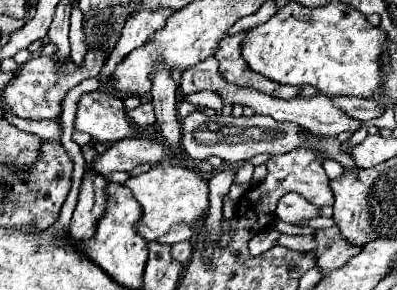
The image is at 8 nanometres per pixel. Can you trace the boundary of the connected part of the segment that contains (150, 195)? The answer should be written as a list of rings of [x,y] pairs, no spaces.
[[[161,163],[149,169],[147,173],[127,179],[125,187],[133,191],[133,197],[139,201],[143,209],[139,233],[147,241],[163,237],[173,225],[187,225],[187,227],[199,225],[209,207],[209,181],[199,171],[187,167]]]

